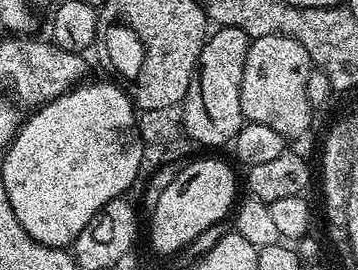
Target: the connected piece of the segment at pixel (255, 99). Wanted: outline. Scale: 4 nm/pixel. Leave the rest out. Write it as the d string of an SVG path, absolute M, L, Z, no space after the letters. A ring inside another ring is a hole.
M268 34L264 38L250 41L248 58L244 58L244 78L240 82L240 110L249 123L269 126L276 134L287 138L302 136L310 128L316 116L315 109L308 102L308 74L312 65L308 50L296 42L296 38Z

